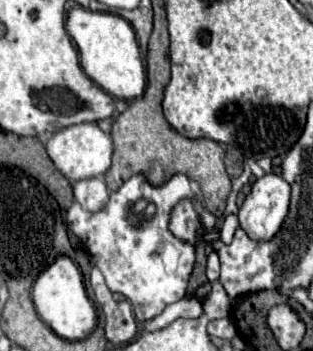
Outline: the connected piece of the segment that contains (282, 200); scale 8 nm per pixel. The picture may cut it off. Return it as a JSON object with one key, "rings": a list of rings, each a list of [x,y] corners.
{"rings":[[[275,173],[257,179],[239,207],[239,225],[255,241],[269,241],[289,211],[289,183]]]}

